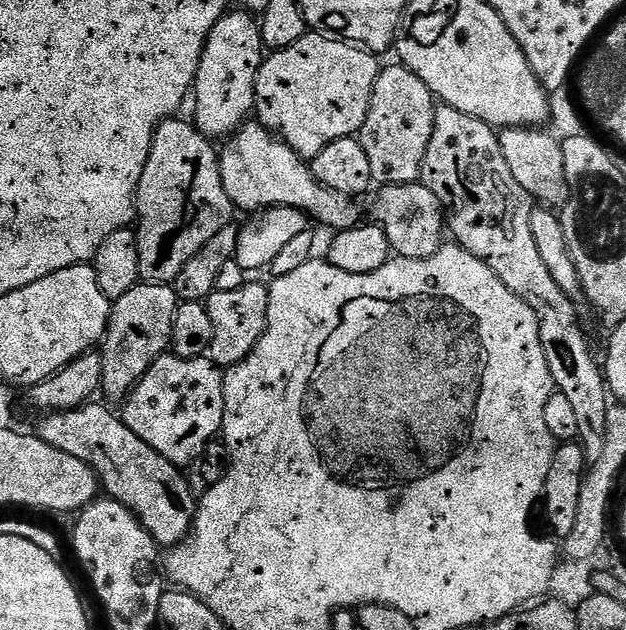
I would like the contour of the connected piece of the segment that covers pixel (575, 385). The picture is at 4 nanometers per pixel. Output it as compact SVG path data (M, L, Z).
M436 104L435 122L433 123L433 139L429 139L429 151L425 151L423 160L423 175L421 184L429 187L433 195L442 203L447 214L446 224L449 226L454 240L465 251L477 255L490 269L509 287L511 291L533 311L539 320L541 331L541 347L545 347L545 363L549 363L549 371L555 380L558 392L569 399L570 405L575 409L577 427L579 428L578 440L581 442L583 452L588 458L594 459L602 455L603 440L605 439L606 411L609 406L609 390L605 380L601 361L595 358L591 350L591 341L579 322L579 313L575 310L572 298L561 287L557 287L557 279L549 275L549 267L541 260L537 251L537 243L533 239L533 198L517 179L513 179L513 171L509 171L509 163L505 163L505 155L501 151L499 133L492 126L485 124L481 119L465 115L454 109L452 105Z

